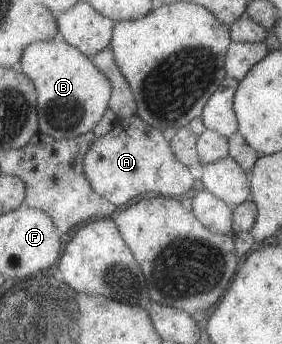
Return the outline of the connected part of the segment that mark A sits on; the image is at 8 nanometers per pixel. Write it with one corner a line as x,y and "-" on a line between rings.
139,115
116,120
104,136
99,136
84,157
84,170
95,191
117,205
125,205
149,191
180,199
196,180
191,168
176,156
163,130
149,125

